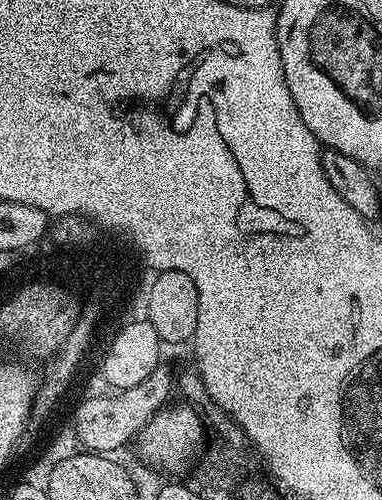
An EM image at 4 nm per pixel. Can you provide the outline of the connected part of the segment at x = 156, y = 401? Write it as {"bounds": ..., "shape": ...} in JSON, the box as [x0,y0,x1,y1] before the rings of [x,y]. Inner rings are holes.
{"bounds":[76,363,173,454],"shape":[[[168,363],[158,364],[139,386],[128,390],[113,390],[110,396],[93,396],[82,399],[76,410],[76,418],[79,422],[78,438],[82,445],[91,444],[98,447],[101,454],[113,454],[116,448],[124,446],[128,440],[136,441],[144,431],[149,420],[170,403],[169,394],[173,390],[173,372],[167,366]]]}

